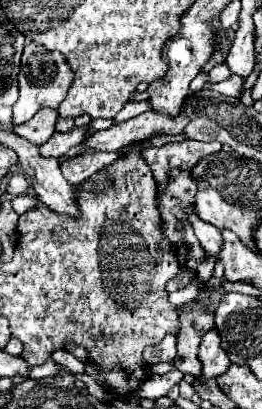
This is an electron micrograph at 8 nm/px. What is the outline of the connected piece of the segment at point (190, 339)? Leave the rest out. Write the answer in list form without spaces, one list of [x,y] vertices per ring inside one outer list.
[[[199,283],[199,295],[191,301],[181,305],[183,311],[179,311],[179,333],[177,333],[177,357],[170,363],[159,363],[153,366],[154,374],[166,374],[173,367],[177,367],[183,373],[191,373],[191,375],[199,375],[199,359],[197,359],[197,351],[199,351],[199,343],[207,331],[211,331],[211,327],[215,327],[215,317],[213,313],[207,309],[209,307],[209,291],[213,287],[209,283]]]

